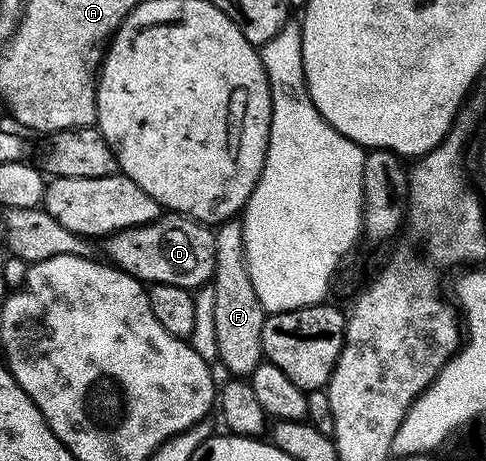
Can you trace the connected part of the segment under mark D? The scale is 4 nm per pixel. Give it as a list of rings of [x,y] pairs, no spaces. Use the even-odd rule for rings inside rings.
[[[161,215],[147,225],[119,229],[107,238],[107,260],[145,283],[176,285],[196,291],[212,279],[216,235],[205,222],[187,215]],[[168,216],[168,217],[167,217]]]

